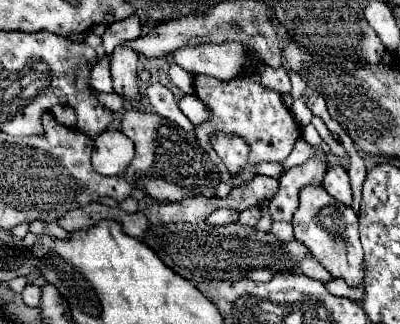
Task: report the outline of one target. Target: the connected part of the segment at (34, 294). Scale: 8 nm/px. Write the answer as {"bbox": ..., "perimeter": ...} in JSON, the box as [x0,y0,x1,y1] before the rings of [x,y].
{"bbox":[21,284,41,308],"perimeter":[[[27,284],[25,286],[25,290],[21,292],[21,296],[23,296],[23,302],[31,308],[37,308],[39,306],[39,298],[41,298],[41,288],[39,286],[33,286],[33,284]]]}

